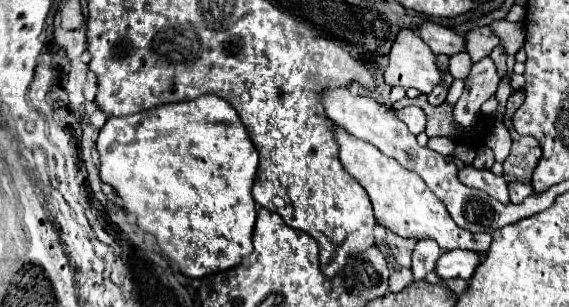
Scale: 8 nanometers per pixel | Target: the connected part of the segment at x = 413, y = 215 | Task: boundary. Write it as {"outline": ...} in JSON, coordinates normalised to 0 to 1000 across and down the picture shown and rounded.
{"outline":[[[594,404],[583,410],[583,430],[598,476],[598,528],[605,554],[615,573],[622,573],[636,599],[636,612],[647,625],[664,730],[671,730],[675,743],[710,775],[731,775],[731,782],[763,775],[777,814],[815,808],[830,821],[858,821],[865,769],[854,756],[830,762],[815,743],[805,743],[794,704],[787,697],[784,671],[756,625],[756,612],[745,599],[745,586],[735,567],[728,567],[724,554],[714,554],[692,515],[671,502],[657,469],[612,436]]]}

